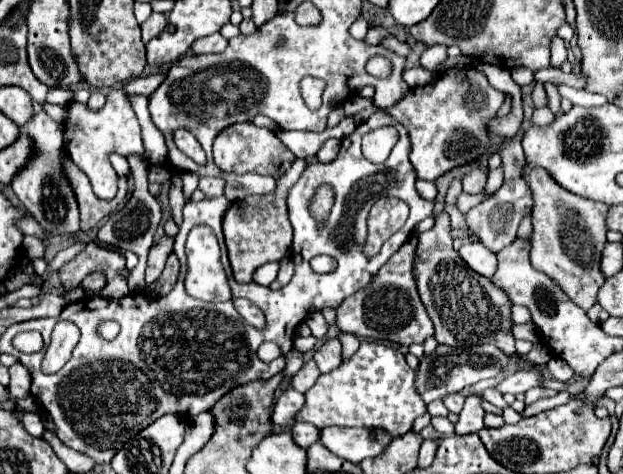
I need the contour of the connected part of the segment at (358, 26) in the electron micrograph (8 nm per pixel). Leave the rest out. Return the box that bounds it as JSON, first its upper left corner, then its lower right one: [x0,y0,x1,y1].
[349,16,369,40]

